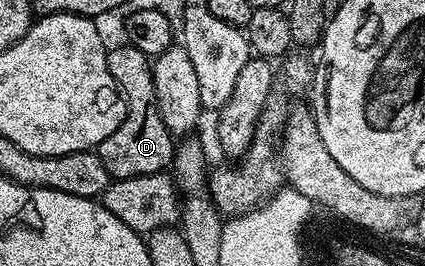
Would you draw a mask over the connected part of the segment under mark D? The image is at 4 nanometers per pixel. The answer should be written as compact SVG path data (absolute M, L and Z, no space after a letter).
M112 44L107 51L107 62L109 75L113 75L119 85L119 92L127 102L127 114L121 127L117 127L117 131L113 131L113 135L109 135L109 139L99 145L97 152L101 163L105 163L105 167L115 179L164 172L174 162L176 142L165 127L161 111L157 107L151 74L152 58L144 55L133 44Z

